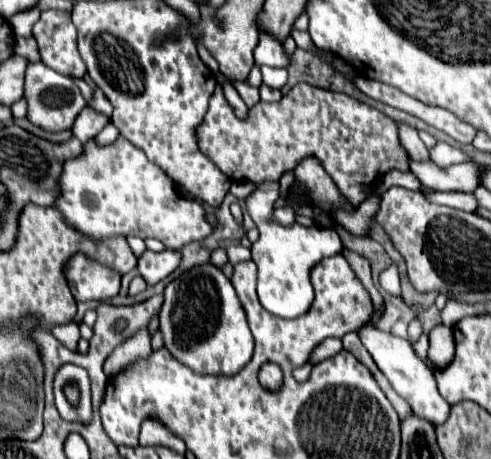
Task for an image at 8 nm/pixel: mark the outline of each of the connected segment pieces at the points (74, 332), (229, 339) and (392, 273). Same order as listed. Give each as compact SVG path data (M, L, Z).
M67 322L67 324L57 324L51 328L51 334L55 336L63 345L72 351L77 350L78 341L81 338L79 324Z
M207 262L183 272L179 278L175 278L165 286L163 296L165 300L159 314L159 322L161 322L159 328L163 332L165 348L169 348L169 352L177 360L181 360L185 366L189 366L197 374L225 374L225 376L237 374L239 368L243 368L249 362L253 354L253 336L247 326L245 310L235 294L233 284L217 266Z
M393 263L380 274L379 283L390 294L401 296L400 277L397 264Z

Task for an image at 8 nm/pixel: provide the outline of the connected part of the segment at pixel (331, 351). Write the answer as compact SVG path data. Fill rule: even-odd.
M327 338L327 340L323 340L315 350L313 350L313 354L309 356L309 362L311 364L319 364L319 362L323 362L325 358L329 358L329 356L335 356L337 352L341 350L341 340L331 340L331 338Z

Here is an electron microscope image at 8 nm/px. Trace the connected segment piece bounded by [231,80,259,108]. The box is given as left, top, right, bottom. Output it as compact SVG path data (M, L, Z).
M231 80L233 82L233 88L239 92L239 96L243 98L243 102L251 108L259 102L259 88L247 84L247 82L237 82L237 80Z

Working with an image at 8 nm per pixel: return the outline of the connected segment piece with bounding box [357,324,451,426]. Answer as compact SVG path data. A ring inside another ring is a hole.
M365 324L357 330L359 334L359 340L361 344L367 348L367 352L373 356L375 364L379 366L379 370L389 378L391 386L395 388L395 392L407 400L407 404L411 406L411 410L429 420L431 424L443 424L449 416L449 410L451 406L447 404L447 400L439 394L437 390L437 382L435 382L435 376L433 372L425 366L425 362L421 362L421 358L417 358L417 354L413 354L413 346L411 342L403 340L403 338L397 338L389 332L381 332L377 330L377 326L373 324Z

